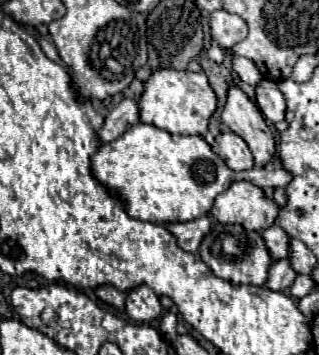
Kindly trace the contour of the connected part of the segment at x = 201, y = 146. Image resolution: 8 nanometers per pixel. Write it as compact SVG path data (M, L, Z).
M139 122L121 138L101 144L97 154L91 158L91 166L95 178L125 200L129 216L155 224L173 224L205 216L211 210L215 196L225 192L235 178L249 180L261 188L285 188L291 174L285 172L277 157L263 168L251 168L235 174L231 168L227 168L221 156L213 152L205 138L171 136L153 124Z

